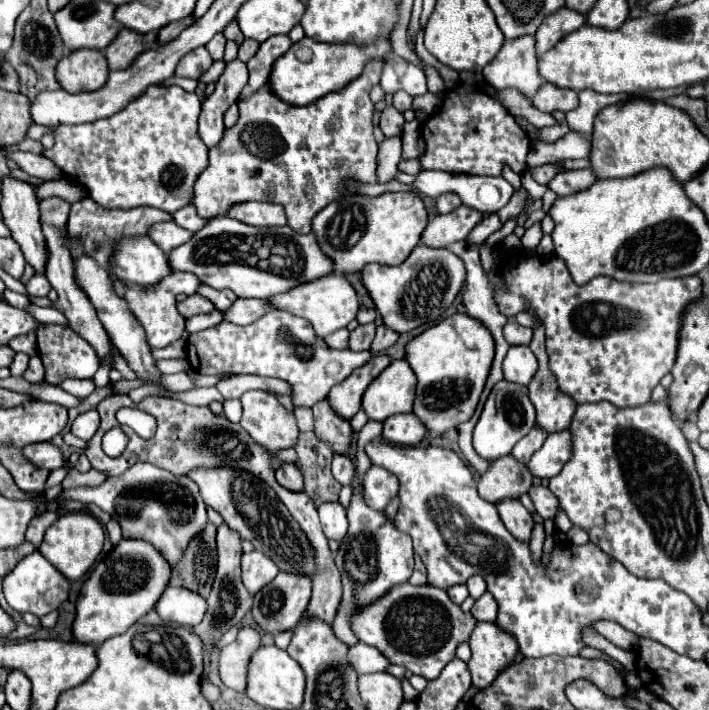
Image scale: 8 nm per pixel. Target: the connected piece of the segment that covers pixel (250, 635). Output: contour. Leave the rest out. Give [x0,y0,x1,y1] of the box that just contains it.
[218,628,260,692]

